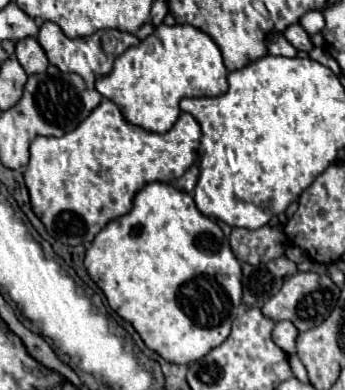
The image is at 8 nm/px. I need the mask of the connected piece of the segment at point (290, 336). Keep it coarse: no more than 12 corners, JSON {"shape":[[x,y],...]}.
{"shape":[[279,321],[273,329],[273,341],[289,355],[295,347],[297,327]]}

